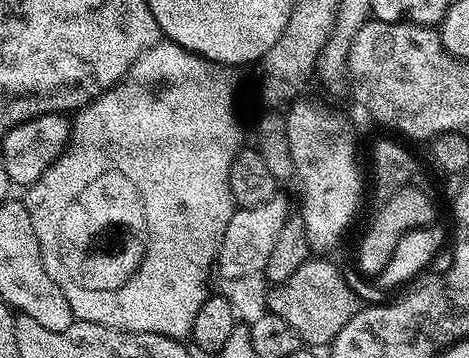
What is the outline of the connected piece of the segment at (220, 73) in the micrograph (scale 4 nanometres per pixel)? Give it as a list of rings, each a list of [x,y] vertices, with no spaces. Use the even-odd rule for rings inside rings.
[[[161,42],[161,43],[159,43],[159,44],[156,44],[156,45],[155,45],[155,46],[153,46],[153,48],[151,48],[151,49],[150,49],[150,50],[146,50],[146,54],[142,54],[142,58],[138,58],[138,62],[134,62],[134,66],[133,66],[133,67],[132,67],[132,68],[131,68],[131,70],[130,70],[130,71],[129,71],[129,72],[128,72],[128,75],[127,75],[127,77],[126,77],[126,84],[129,84],[129,86],[130,86],[130,87],[132,87],[132,88],[140,88],[140,96],[120,96],[120,95],[122,95],[122,94],[123,94],[123,92],[124,92],[124,87],[125,87],[125,85],[124,85],[124,84],[123,84],[123,83],[118,83],[118,84],[116,84],[116,85],[115,85],[115,86],[114,86],[114,87],[112,87],[112,90],[111,90],[111,92],[104,92],[104,93],[103,93],[103,94],[101,94],[101,96],[100,96],[100,97],[98,97],[98,99],[96,99],[96,100],[94,100],[94,101],[92,101],[92,103],[90,103],[90,104],[85,104],[85,105],[84,105],[84,107],[83,107],[83,108],[81,108],[81,109],[79,109],[79,111],[77,111],[77,112],[76,112],[76,113],[75,113],[75,116],[76,116],[76,120],[75,120],[75,116],[74,116],[74,127],[73,127],[73,129],[72,129],[72,139],[71,139],[71,141],[70,141],[70,143],[69,143],[69,145],[68,145],[68,149],[67,149],[67,150],[66,150],[66,151],[64,151],[64,152],[63,152],[63,153],[62,153],[62,155],[60,155],[60,157],[58,157],[58,158],[57,158],[57,160],[55,160],[55,161],[54,161],[54,163],[53,163],[53,164],[52,164],[52,165],[50,165],[50,166],[49,166],[49,168],[48,168],[48,169],[47,169],[47,170],[46,170],[46,174],[42,174],[42,178],[38,178],[38,182],[34,182],[34,183],[33,183],[33,184],[30,184],[30,185],[27,185],[27,188],[26,188],[26,191],[25,191],[25,192],[28,192],[28,193],[26,193],[26,194],[24,194],[24,193],[23,193],[23,196],[22,196],[22,199],[23,199],[23,202],[24,202],[24,205],[25,205],[25,206],[26,206],[26,210],[30,210],[30,222],[34,222],[34,234],[38,234],[38,246],[39,246],[39,247],[40,247],[40,253],[41,253],[41,254],[42,254],[42,262],[43,262],[43,263],[44,263],[44,265],[45,265],[45,266],[46,266],[46,274],[50,274],[50,278],[54,278],[54,282],[58,282],[58,286],[59,286],[59,287],[60,287],[60,289],[61,289],[61,290],[62,290],[62,294],[66,294],[66,302],[70,302],[70,310],[71,310],[71,311],[72,311],[72,315],[73,315],[73,317],[75,317],[75,319],[78,319],[78,320],[85,320],[85,321],[86,321],[86,322],[98,322],[98,323],[99,323],[99,324],[101,324],[101,325],[102,325],[102,326],[110,326],[110,327],[111,327],[111,328],[117,328],[117,329],[118,329],[118,330],[126,330],[126,331],[127,331],[127,332],[149,332],[149,333],[150,333],[150,334],[162,334],[162,335],[163,335],[163,336],[169,336],[169,337],[170,337],[170,338],[171,338],[171,340],[178,340],[178,341],[183,341],[183,340],[184,340],[184,339],[185,339],[185,338],[188,338],[188,337],[191,337],[191,334],[192,334],[192,327],[193,327],[193,326],[194,326],[194,317],[196,317],[196,315],[198,315],[198,306],[202,306],[202,302],[203,302],[203,301],[204,301],[204,300],[205,300],[205,298],[206,298],[206,291],[205,291],[205,292],[204,292],[204,283],[205,283],[205,282],[206,282],[206,280],[207,280],[207,278],[208,278],[208,271],[209,271],[209,272],[210,272],[210,273],[211,273],[211,272],[212,272],[212,271],[213,271],[213,268],[214,268],[214,265],[215,265],[215,262],[216,262],[216,255],[217,255],[217,254],[218,254],[218,250],[219,250],[219,249],[220,249],[220,243],[221,243],[221,242],[222,242],[222,238],[223,238],[223,237],[224,237],[224,235],[225,235],[225,234],[226,234],[226,226],[230,226],[230,218],[231,218],[231,217],[232,217],[232,215],[234,215],[234,213],[236,213],[236,210],[237,210],[237,207],[236,207],[236,203],[235,203],[235,202],[234,202],[234,198],[233,198],[233,197],[232,197],[232,195],[231,195],[231,194],[230,194],[230,166],[231,166],[231,165],[232,165],[232,163],[233,163],[233,162],[234,162],[234,158],[235,158],[235,157],[236,157],[236,156],[237,156],[237,154],[238,154],[238,153],[240,153],[240,149],[241,149],[241,147],[242,147],[242,141],[240,141],[240,120],[239,120],[239,118],[238,118],[238,117],[236,117],[236,76],[235,76],[235,74],[234,74],[234,73],[232,73],[232,72],[235,72],[235,71],[233,71],[233,69],[232,69],[232,68],[231,68],[231,67],[228,67],[228,66],[225,66],[225,65],[223,65],[223,64],[215,64],[215,62],[213,62],[213,60],[203,60],[203,58],[202,58],[202,57],[200,57],[200,56],[195,56],[195,55],[194,55],[194,54],[193,54],[193,52],[187,52],[187,50],[185,50],[185,48],[183,48],[183,47],[182,47],[182,46],[178,46],[178,45],[177,45],[177,44],[173,44],[173,43],[171,43],[171,42]],[[106,170],[118,170],[118,171],[119,171],[119,172],[121,172],[121,173],[122,173],[122,174],[126,174],[126,178],[130,178],[130,179],[132,179],[132,180],[136,180],[136,184],[140,184],[140,192],[144,192],[144,196],[148,196],[148,220],[150,220],[150,224],[154,224],[154,222],[156,222],[156,228],[158,228],[158,224],[160,224],[160,226],[162,226],[162,224],[164,224],[164,230],[178,230],[178,232],[182,232],[182,234],[186,234],[186,238],[184,238],[184,240],[186,240],[186,248],[188,248],[188,250],[190,250],[190,252],[194,252],[194,254],[196,254],[196,258],[194,258],[194,260],[192,260],[192,262],[194,262],[194,266],[192,266],[192,264],[190,264],[190,270],[192,270],[192,272],[194,272],[194,274],[196,274],[196,276],[194,276],[194,278],[192,278],[192,282],[186,282],[186,294],[184,294],[184,296],[164,296],[164,298],[162,298],[162,296],[150,296],[150,294],[152,294],[152,290],[146,290],[146,288],[140,288],[140,286],[138,286],[138,284],[132,284],[132,283],[130,283],[130,285],[125,285],[125,288],[121,288],[121,289],[120,289],[120,292],[115,292],[115,293],[97,293],[97,292],[86,292],[86,291],[85,291],[85,290],[83,290],[83,289],[82,289],[82,288],[78,288],[78,287],[77,287],[77,286],[76,286],[76,284],[73,284],[73,282],[72,282],[72,280],[70,280],[70,279],[68,279],[68,275],[65,275],[65,273],[64,273],[64,268],[62,268],[62,267],[61,267],[61,264],[60,264],[60,260],[58,260],[58,259],[57,259],[57,255],[58,255],[58,253],[57,253],[57,252],[56,252],[56,249],[57,249],[57,227],[58,227],[58,224],[59,224],[59,222],[60,222],[60,216],[56,216],[56,212],[52,212],[52,204],[64,204],[64,208],[67,208],[67,207],[68,207],[68,204],[69,204],[69,202],[71,202],[71,200],[72,200],[72,199],[73,199],[73,198],[78,198],[78,193],[80,193],[80,192],[81,192],[81,191],[82,191],[82,190],[86,190],[86,186],[87,186],[87,185],[88,185],[88,183],[90,183],[90,182],[91,182],[91,180],[93,180],[93,178],[94,178],[94,177],[96,177],[96,175],[97,175],[97,174],[103,174],[103,173],[105,173],[105,171],[106,171]]]

